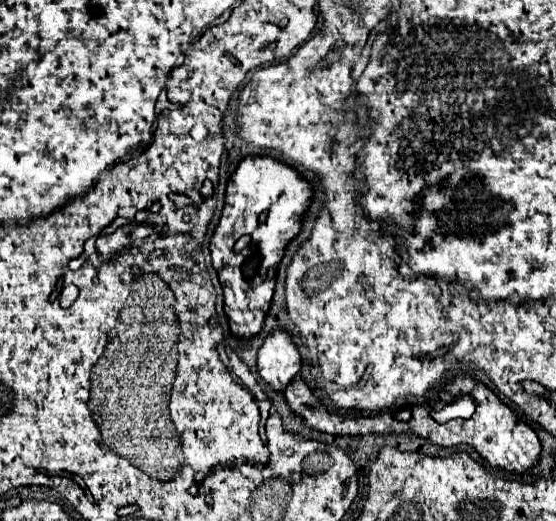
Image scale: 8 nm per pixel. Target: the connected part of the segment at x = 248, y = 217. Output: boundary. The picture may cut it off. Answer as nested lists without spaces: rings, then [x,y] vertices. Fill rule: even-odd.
[[[245,157],[239,167],[235,169],[235,173],[231,175],[229,183],[227,183],[225,193],[225,205],[223,205],[223,213],[221,213],[221,221],[215,227],[215,233],[211,237],[211,257],[213,257],[213,267],[219,273],[219,281],[223,287],[223,297],[225,297],[225,315],[229,321],[229,329],[235,337],[255,337],[261,333],[263,323],[265,323],[265,315],[269,311],[269,303],[273,297],[273,287],[275,283],[267,281],[267,271],[269,269],[277,269],[285,245],[299,233],[301,229],[301,217],[305,213],[305,209],[311,203],[311,185],[289,165],[279,163],[271,157]],[[249,235],[249,243],[247,247],[239,249],[235,247],[235,243],[243,237]],[[257,259],[257,269],[253,277],[245,277],[245,263]]]

